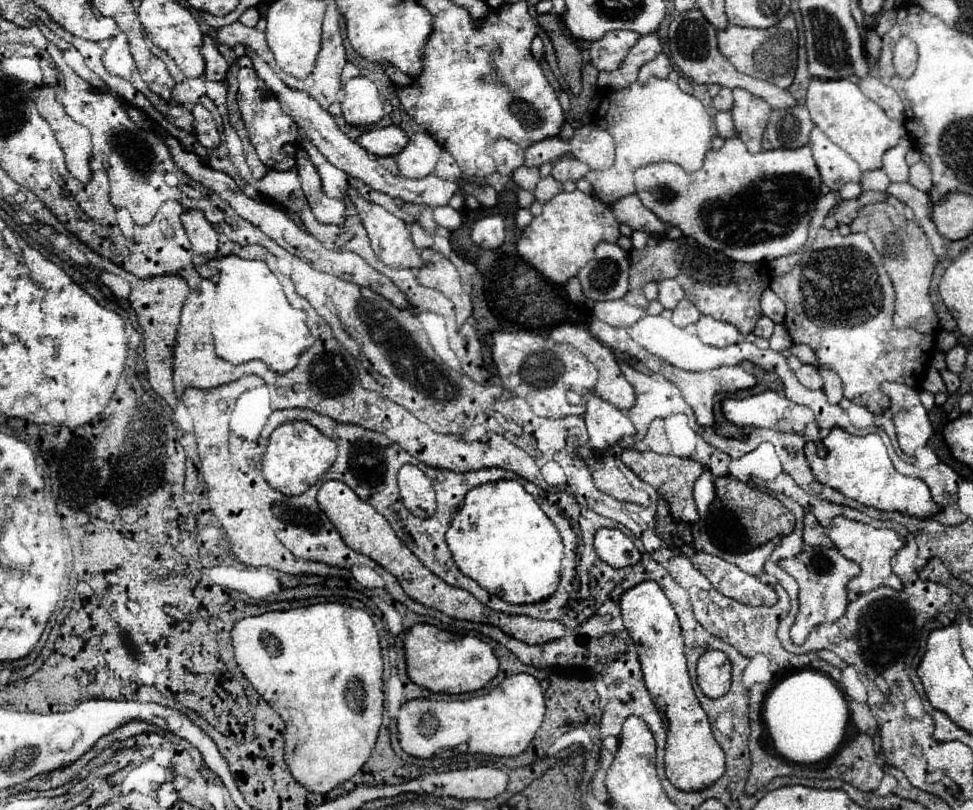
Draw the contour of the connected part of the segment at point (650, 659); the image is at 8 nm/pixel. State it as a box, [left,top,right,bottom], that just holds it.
[619,580,725,790]

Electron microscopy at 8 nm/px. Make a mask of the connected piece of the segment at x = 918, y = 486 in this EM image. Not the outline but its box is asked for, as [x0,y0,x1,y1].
[805,426,941,518]

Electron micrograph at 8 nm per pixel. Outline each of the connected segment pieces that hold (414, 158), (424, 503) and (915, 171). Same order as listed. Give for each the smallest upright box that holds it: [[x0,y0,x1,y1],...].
[[395,132,443,178],[397,464,435,518],[909,162,931,190]]

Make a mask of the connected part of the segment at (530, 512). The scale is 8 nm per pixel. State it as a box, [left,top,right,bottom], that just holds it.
[445,480,563,602]

